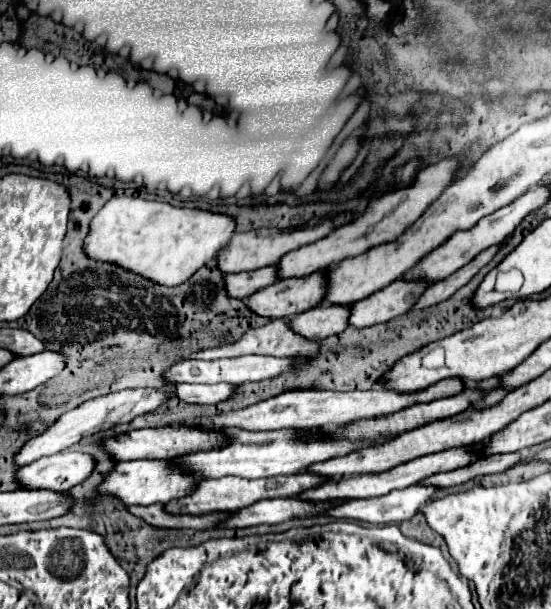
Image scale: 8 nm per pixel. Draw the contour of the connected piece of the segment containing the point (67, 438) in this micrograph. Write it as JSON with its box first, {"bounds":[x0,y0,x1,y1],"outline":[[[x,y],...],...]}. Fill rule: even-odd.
{"bounds":[16,383,176,467],"outline":[[[166,383],[160,389],[150,389],[150,387],[148,389],[122,389],[122,391],[116,391],[116,393],[94,397],[94,399],[78,405],[76,409],[64,413],[46,433],[30,439],[22,447],[22,451],[16,455],[16,465],[22,467],[22,465],[28,465],[28,463],[32,463],[32,461],[36,461],[36,459],[40,459],[44,455],[60,453],[60,451],[72,447],[74,443],[78,443],[82,437],[106,431],[106,429],[110,429],[110,427],[114,427],[118,423],[130,423],[134,417],[158,409],[170,397],[176,397],[176,383]]]}

